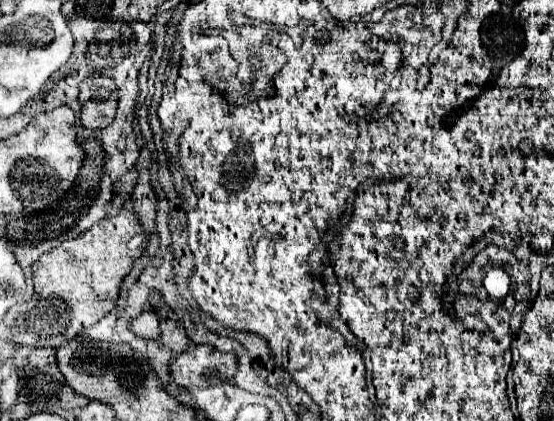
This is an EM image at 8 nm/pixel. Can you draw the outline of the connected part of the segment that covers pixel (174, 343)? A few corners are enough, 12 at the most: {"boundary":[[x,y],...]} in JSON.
{"boundary":[[180,320],[160,322],[160,340],[174,354],[190,346]]}

